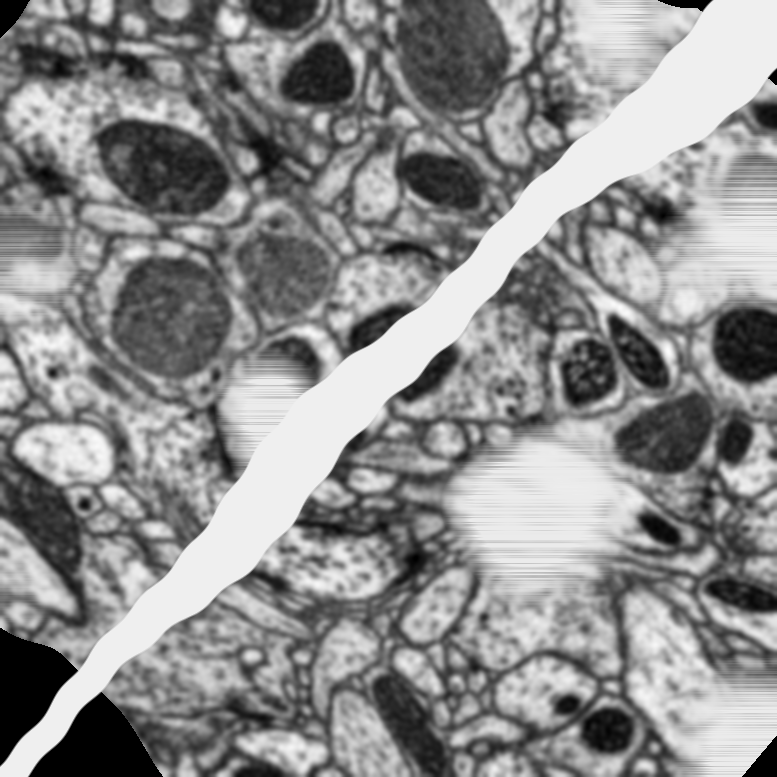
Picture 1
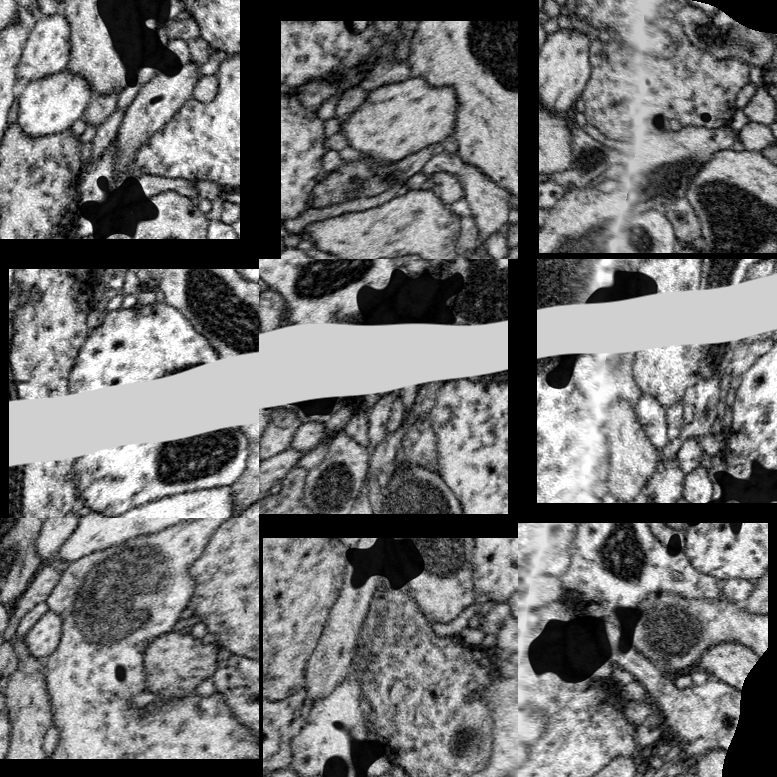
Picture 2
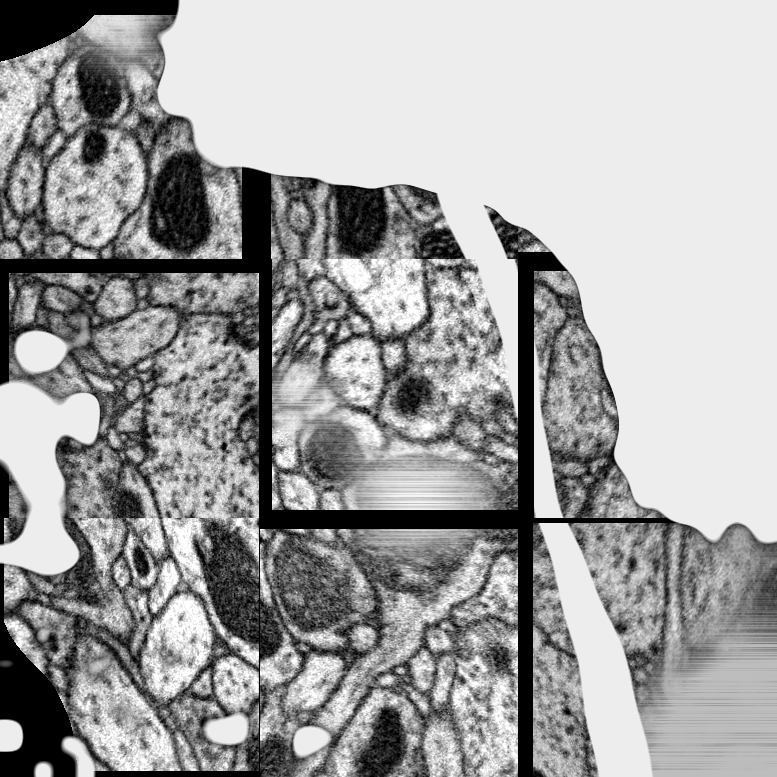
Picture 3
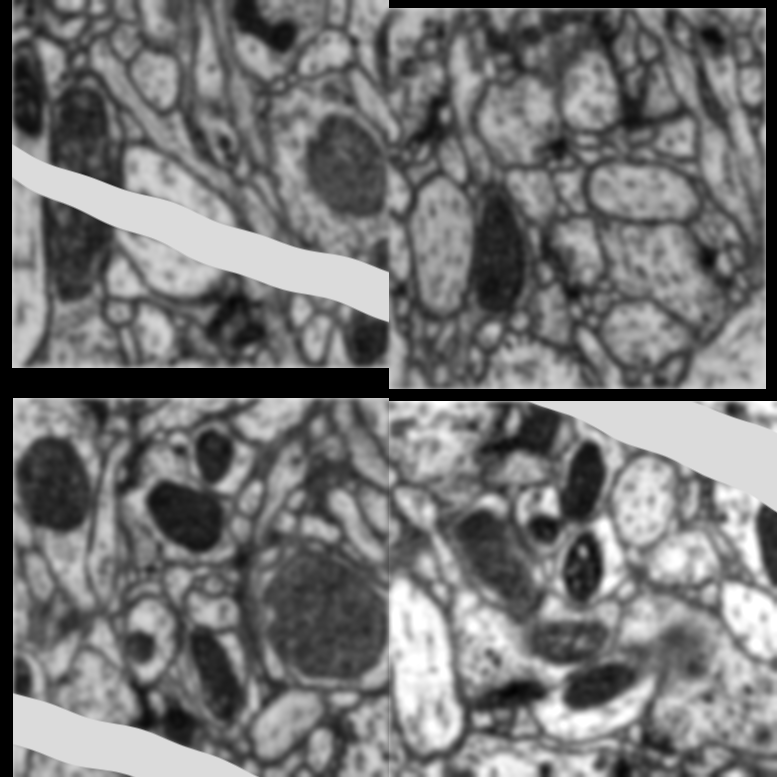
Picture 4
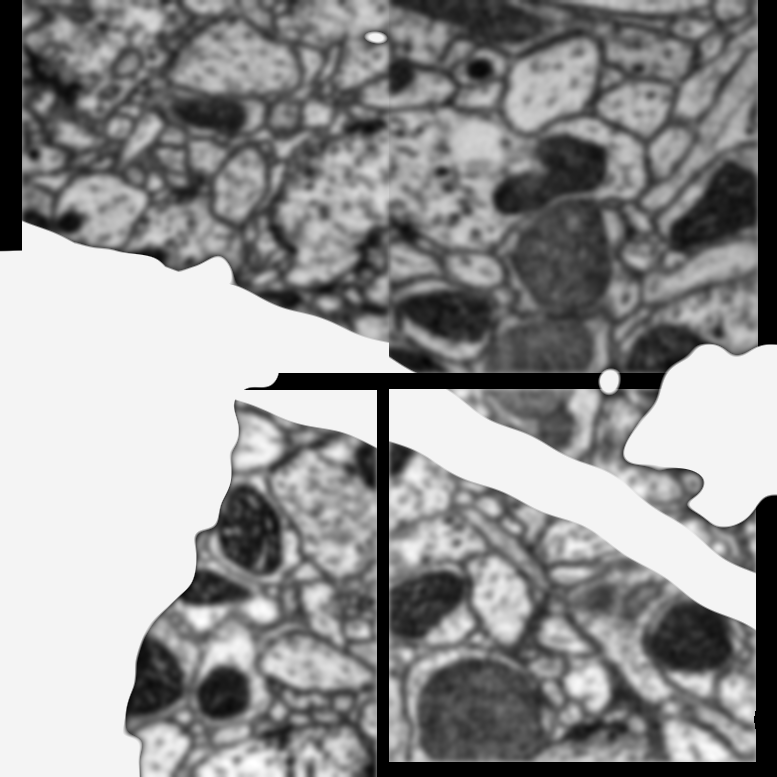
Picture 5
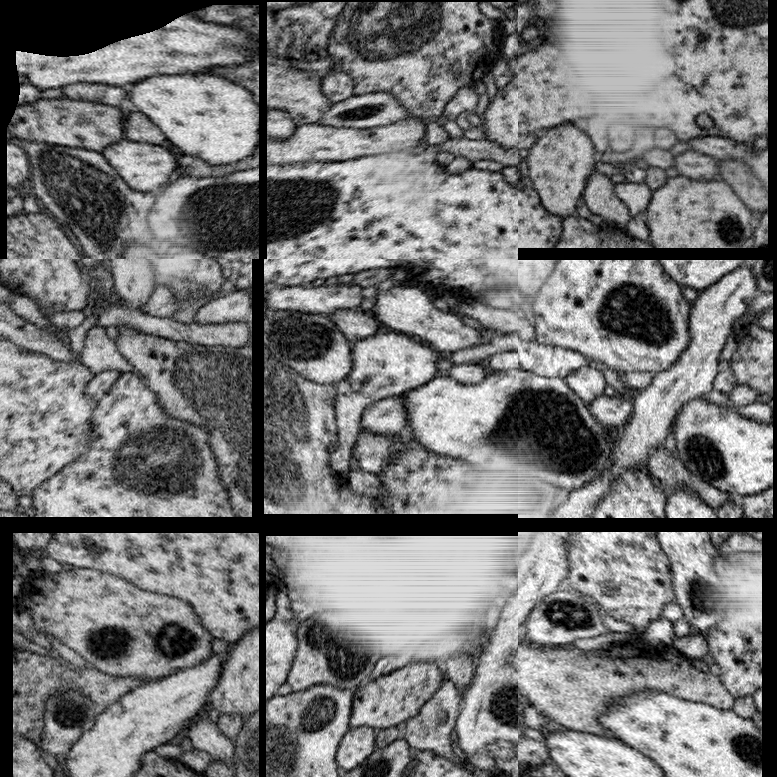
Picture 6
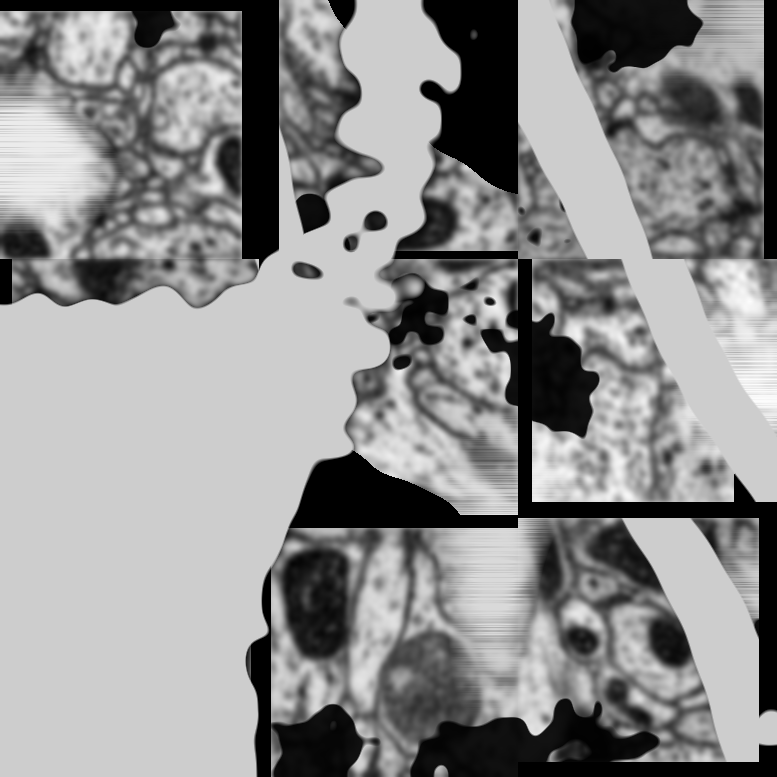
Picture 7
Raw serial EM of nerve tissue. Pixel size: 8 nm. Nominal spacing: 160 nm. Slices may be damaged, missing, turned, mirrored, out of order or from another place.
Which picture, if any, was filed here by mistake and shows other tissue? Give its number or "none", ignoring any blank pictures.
none

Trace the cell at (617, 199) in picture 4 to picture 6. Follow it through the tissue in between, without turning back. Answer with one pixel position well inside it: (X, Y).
(564, 158)

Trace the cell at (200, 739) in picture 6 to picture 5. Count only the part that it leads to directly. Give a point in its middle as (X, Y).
(586, 680)

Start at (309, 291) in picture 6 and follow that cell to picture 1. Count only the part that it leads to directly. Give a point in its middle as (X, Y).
(333, 497)

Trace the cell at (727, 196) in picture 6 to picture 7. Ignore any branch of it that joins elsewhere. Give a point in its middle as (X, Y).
(87, 42)

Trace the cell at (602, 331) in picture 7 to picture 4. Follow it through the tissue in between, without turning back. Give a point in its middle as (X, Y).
(333, 50)

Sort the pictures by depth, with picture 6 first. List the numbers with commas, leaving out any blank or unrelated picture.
6, 3, 5, 1, 4, 2, 7

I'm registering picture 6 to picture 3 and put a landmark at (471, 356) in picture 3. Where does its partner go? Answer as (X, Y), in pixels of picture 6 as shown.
(400, 479)

